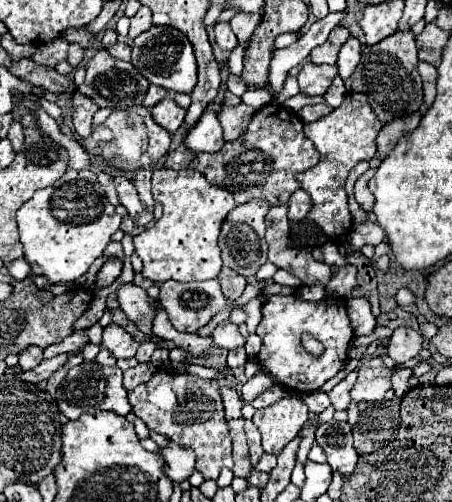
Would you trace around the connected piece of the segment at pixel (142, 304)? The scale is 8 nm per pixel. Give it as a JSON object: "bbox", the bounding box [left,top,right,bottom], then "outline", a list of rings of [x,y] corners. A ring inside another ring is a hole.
{"bbox":[116,283,154,333],"outline":[[[122,283],[116,289],[120,309],[124,315],[140,327],[142,333],[152,333],[152,319],[154,319],[154,299],[146,295],[144,289],[136,287],[134,283]]]}

